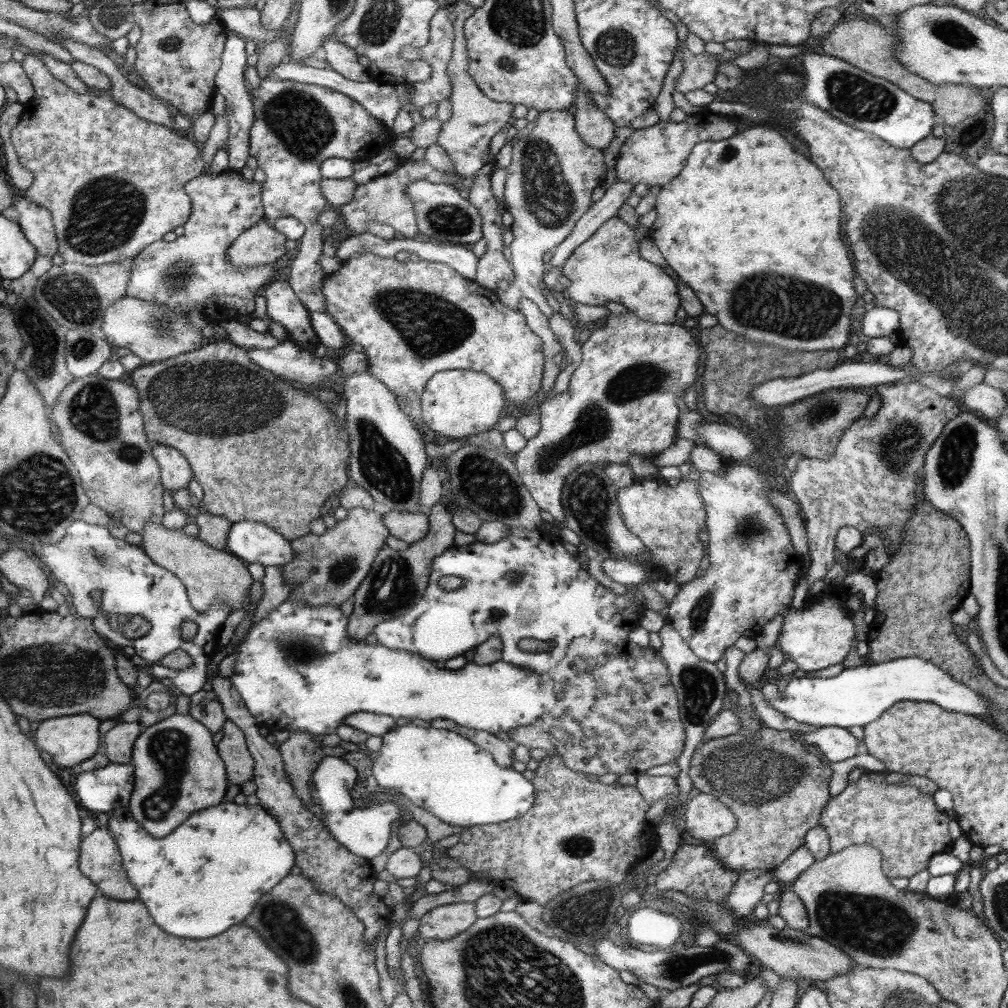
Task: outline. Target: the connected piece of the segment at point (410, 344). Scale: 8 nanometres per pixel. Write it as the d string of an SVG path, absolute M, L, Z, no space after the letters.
M360 251L342 261L342 265L340 265L338 271L324 277L324 281L322 281L322 294L324 294L324 300L326 300L326 313L334 319L334 322L338 324L342 333L352 341L352 344L359 345L363 349L366 362L368 362L369 372L372 372L375 378L379 378L382 383L386 384L393 395L400 398L402 403L404 401L410 403L418 400L423 394L425 384L438 372L458 369L484 372L487 376L496 380L496 383L502 387L505 399L517 407L520 406L522 410L536 408L537 403L542 398L541 386L545 368L543 341L536 333L530 330L526 324L525 316L520 311L506 307L498 299L496 291L491 291L480 286L476 281L464 278L458 271L450 268L447 264L422 259L417 262L411 259L408 261L398 261L396 257L386 258L374 254L372 251Z

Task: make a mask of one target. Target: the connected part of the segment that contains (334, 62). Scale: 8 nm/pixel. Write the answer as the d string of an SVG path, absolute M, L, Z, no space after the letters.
M324 38L322 48L326 52L328 67L338 71L342 76L357 81L372 81L372 74L358 62L356 51L348 45L332 38Z

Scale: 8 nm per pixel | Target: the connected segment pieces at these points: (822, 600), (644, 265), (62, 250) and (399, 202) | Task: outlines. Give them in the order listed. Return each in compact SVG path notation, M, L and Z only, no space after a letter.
M828 586L820 594L806 599L801 609L796 610L791 607L784 617L777 638L778 647L786 658L795 661L798 668L806 672L842 664L856 637L856 626L852 621L852 615L845 612L848 597L849 595L843 593L840 586Z
M618 215L604 222L588 240L574 249L562 265L562 274L571 282L566 288L566 298L571 302L598 306L619 302L644 320L666 324L674 323L676 311L681 307L676 282L663 267L640 256L634 229Z
M26 51L20 64L32 83L34 96L23 104L20 121L10 134L11 141L22 167L34 175L25 196L51 212L58 253L64 257L64 262L94 266L132 258L149 244L162 241L162 236L167 232L188 221L191 200L185 191L185 184L204 174L201 145L190 137L177 136L161 124L140 118L123 104L114 101L108 91L94 88L84 94L74 91L52 76L44 62L31 52Z
M403 160L392 172L380 175L378 174L366 184L357 185L352 196L352 200L348 204L340 205L336 210L339 216L344 218L342 225L343 236L360 235L368 228L369 221L389 224L398 232L401 232L405 237L414 238L418 234L418 223L416 223L416 211L412 207L412 199L406 193L406 186L416 182L416 180L428 180L440 184L454 184L454 180L461 182L464 178L458 173L444 173L442 169L438 170L432 167L431 164L422 160Z

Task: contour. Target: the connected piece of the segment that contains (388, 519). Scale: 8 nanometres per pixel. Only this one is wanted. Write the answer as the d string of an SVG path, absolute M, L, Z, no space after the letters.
M389 510L382 516L382 521L388 527L390 535L406 541L408 544L424 538L429 531L429 522L425 511L411 513Z

